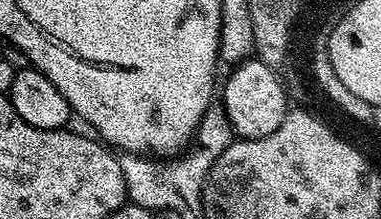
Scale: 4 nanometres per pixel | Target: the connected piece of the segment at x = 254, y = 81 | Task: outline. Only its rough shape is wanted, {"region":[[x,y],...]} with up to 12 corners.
{"region":[[257,60],[233,67],[220,101],[239,139],[276,132],[286,87]]}

